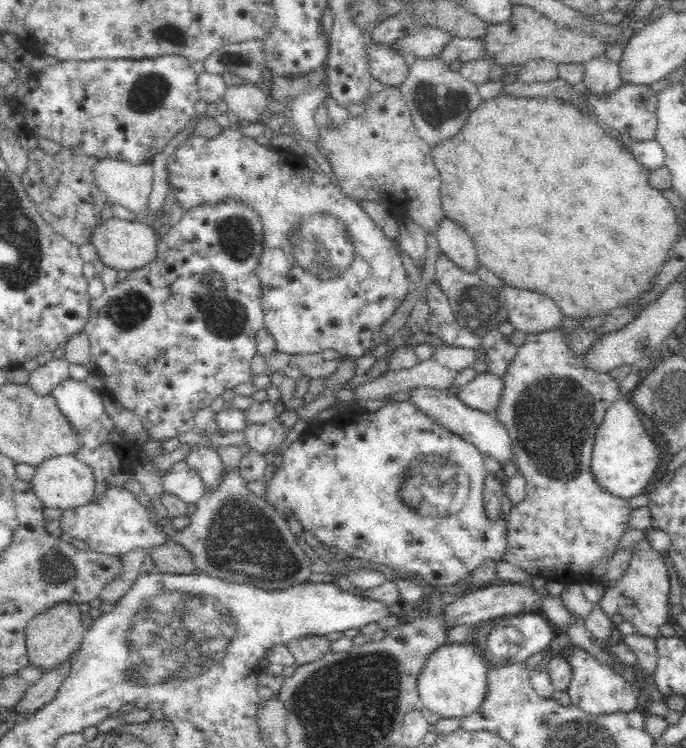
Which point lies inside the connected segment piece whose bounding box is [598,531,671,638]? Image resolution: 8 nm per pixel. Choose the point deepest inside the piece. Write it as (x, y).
(641, 596)

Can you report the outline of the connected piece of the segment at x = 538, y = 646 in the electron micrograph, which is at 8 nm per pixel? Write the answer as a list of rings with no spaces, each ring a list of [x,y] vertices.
[[[537,612],[501,616],[489,621],[493,626],[487,638],[485,656],[497,656],[509,663],[525,661],[549,646],[557,630]]]

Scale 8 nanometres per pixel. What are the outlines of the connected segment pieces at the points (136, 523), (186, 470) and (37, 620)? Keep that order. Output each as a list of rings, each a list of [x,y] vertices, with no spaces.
[[[109,487],[102,496],[93,498],[87,504],[62,511],[58,521],[60,522],[60,529],[62,529],[64,534],[68,534],[70,538],[80,541],[80,544],[84,543],[87,549],[100,554],[106,554],[106,556],[121,557],[123,554],[130,552],[130,550],[134,550],[134,548],[147,549],[168,541],[165,532],[159,533],[155,526],[152,525],[147,510],[139,504],[137,496],[124,487]]]
[[[176,462],[163,477],[165,493],[178,497],[184,505],[197,505],[205,494],[205,483],[186,462]]]
[[[62,601],[37,614],[26,625],[26,648],[30,664],[40,667],[42,672],[54,669],[68,660],[80,646],[85,628],[82,626],[79,602]]]

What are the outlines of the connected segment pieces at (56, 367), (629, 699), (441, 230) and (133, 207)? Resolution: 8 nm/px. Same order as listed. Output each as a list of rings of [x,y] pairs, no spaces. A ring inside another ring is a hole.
[[[65,357],[62,359],[53,358],[33,370],[29,374],[28,383],[38,396],[48,396],[60,382],[69,378],[69,366]]]
[[[584,648],[572,649],[567,656],[572,667],[572,682],[568,686],[571,705],[577,706],[586,714],[614,714],[614,712],[630,712],[638,707],[634,685],[620,675],[610,664],[601,663],[596,657],[590,655]]]
[[[444,215],[438,223],[435,235],[440,251],[444,252],[452,263],[466,271],[474,272],[478,264],[476,246],[460,223]]]
[[[101,159],[94,168],[96,183],[112,205],[123,206],[136,219],[147,216],[153,188],[153,165]]]

